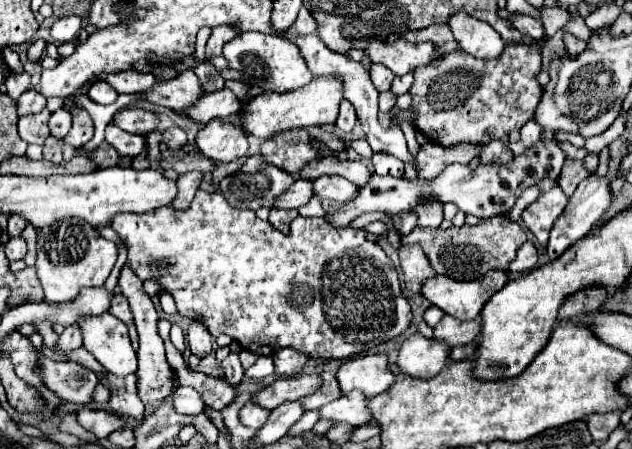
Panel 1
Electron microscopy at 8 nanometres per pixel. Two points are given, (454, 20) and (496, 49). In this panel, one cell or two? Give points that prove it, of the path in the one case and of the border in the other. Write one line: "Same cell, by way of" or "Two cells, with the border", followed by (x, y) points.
Same cell, by way of (473, 43)

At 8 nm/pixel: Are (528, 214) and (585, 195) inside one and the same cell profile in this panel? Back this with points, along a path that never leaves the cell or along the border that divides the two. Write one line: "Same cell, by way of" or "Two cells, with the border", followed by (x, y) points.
Two cells, with the border (546, 246), (552, 226), (565, 210), (570, 198)

